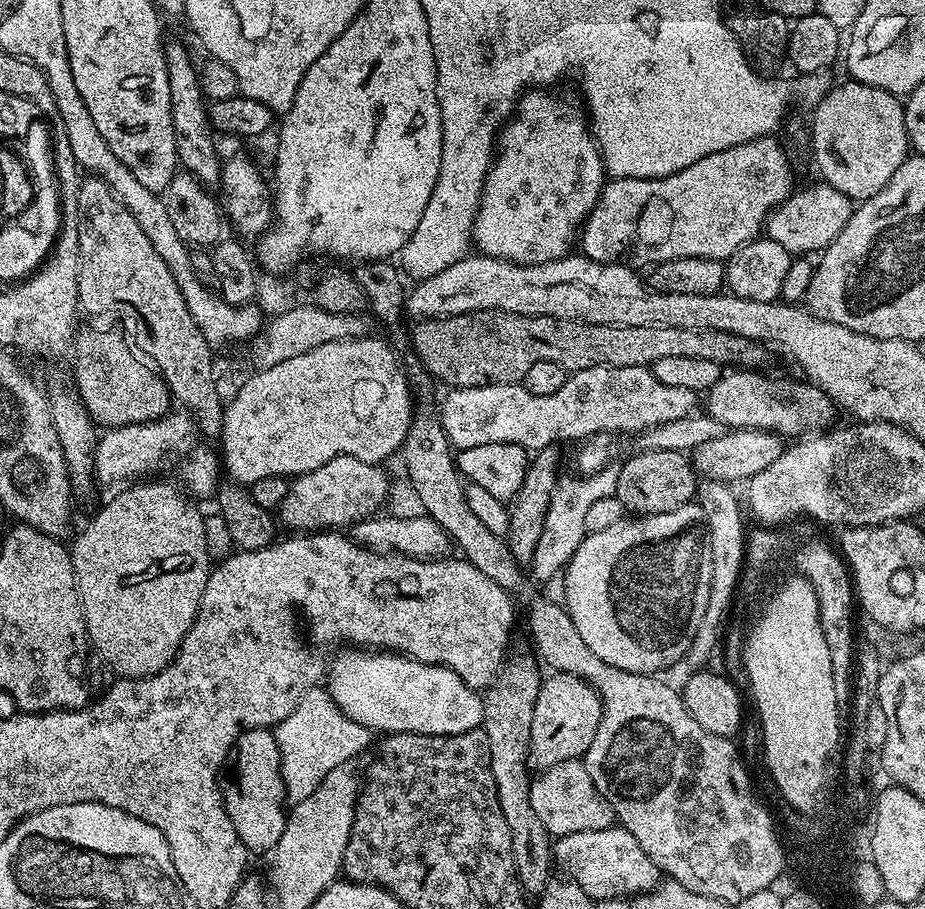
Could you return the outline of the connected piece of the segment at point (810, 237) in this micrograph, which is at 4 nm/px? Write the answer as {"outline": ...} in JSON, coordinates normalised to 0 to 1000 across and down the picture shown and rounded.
{"outline":[[[883,200],[879,207],[857,210],[856,215],[842,224],[832,234],[828,243],[829,263],[841,266],[845,275],[857,279],[864,277],[890,278],[891,274],[906,262],[910,249],[921,239],[923,222],[910,209],[902,209],[902,205]]]}

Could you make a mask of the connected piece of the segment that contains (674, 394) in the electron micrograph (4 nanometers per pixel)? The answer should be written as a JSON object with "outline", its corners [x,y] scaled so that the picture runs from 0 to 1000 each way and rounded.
{"outline":[[[642,403],[635,404],[634,407],[619,409],[615,413],[614,418],[609,422],[606,429],[601,429],[595,435],[577,435],[563,422],[554,421],[534,421],[523,426],[499,426],[492,427],[485,430],[485,435],[481,438],[478,447],[476,446],[476,464],[479,469],[480,476],[483,477],[484,484],[488,486],[490,494],[497,496],[499,494],[508,494],[511,491],[523,491],[526,487],[533,486],[551,486],[556,490],[563,490],[572,495],[583,495],[585,493],[596,492],[597,490],[606,487],[605,484],[623,484],[622,486],[643,481],[648,477],[657,477],[653,475],[684,475],[691,477],[709,471],[712,468],[719,468],[720,464],[729,464],[735,460],[744,459],[751,454],[752,436],[750,429],[738,428],[737,426],[721,425],[712,420],[711,416],[707,416],[702,404],[685,404],[685,403]]]}

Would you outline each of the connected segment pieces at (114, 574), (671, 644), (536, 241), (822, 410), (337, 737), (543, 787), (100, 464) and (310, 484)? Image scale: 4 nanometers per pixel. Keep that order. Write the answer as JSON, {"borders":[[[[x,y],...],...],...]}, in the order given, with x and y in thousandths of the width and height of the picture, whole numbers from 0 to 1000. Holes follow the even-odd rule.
{"borders":[[[[159,528],[144,531],[142,535],[138,535],[144,535],[144,537],[138,537],[135,541],[128,542],[122,550],[115,551],[101,565],[99,573],[83,587],[82,595],[76,598],[80,636],[82,637],[82,648],[86,650],[86,661],[91,672],[91,693],[94,703],[96,705],[99,703],[99,708],[104,712],[105,719],[126,739],[124,741],[126,745],[141,748],[152,748],[159,744],[171,741],[190,723],[190,717],[195,714],[195,707],[199,705],[200,697],[205,693],[205,689],[214,675],[218,649],[223,649],[225,631],[231,624],[231,616],[224,601],[223,579],[221,578],[222,564],[216,564],[206,554],[209,551],[194,536],[190,538],[188,534],[181,532],[177,528]]],[[[751,552],[738,554],[733,561],[720,565],[676,570],[664,574],[664,579],[656,583],[632,589],[608,630],[608,663],[625,699],[646,724],[651,724],[651,728],[668,737],[698,744],[714,741],[717,735],[743,723],[746,706],[750,706],[750,696],[763,677],[763,664],[768,662],[770,623],[759,606],[762,594],[761,561]]],[[[571,99],[563,105],[557,120],[556,127],[541,142],[538,157],[534,164],[532,184],[528,186],[528,195],[523,201],[523,212],[519,219],[519,230],[515,233],[515,242],[510,246],[510,263],[516,278],[524,282],[533,282],[539,286],[550,286],[557,290],[585,290],[596,286],[605,286],[615,281],[624,267],[625,261],[631,250],[631,243],[640,234],[641,227],[646,222],[649,210],[655,201],[653,188],[653,175],[649,173],[649,163],[644,160],[644,151],[641,150],[637,133],[632,124],[627,123],[614,110],[605,106],[596,106],[592,99]]],[[[787,407],[772,425],[763,428],[764,457],[770,458],[784,472],[822,472],[840,476],[848,482],[861,482],[879,473],[890,472],[899,462],[902,446],[897,437],[877,420],[869,420],[862,436],[851,436],[835,418],[822,414],[817,407]]],[[[343,755],[331,763],[326,763],[326,772],[322,772],[322,777],[318,777],[318,781],[314,781],[314,785],[309,785],[309,790],[305,790],[305,794],[297,798],[296,804],[303,826],[307,873],[312,886],[326,882],[326,878],[339,873],[339,869],[344,869],[344,860],[348,860],[348,856],[352,856],[352,851],[357,851],[361,843],[375,836],[386,835],[390,831],[388,827],[404,813],[399,801],[383,794],[374,785],[370,785],[370,781],[363,776],[361,768],[350,755]]],[[[627,834],[587,846],[576,857],[573,882],[577,886],[577,895],[586,900],[586,909],[590,909],[594,920],[598,922],[621,917],[625,913],[655,913],[667,905],[659,882],[655,882],[655,878],[644,868],[638,847],[634,847]]],[[[183,452],[179,458],[152,466],[137,466],[126,471],[116,472],[105,483],[102,499],[102,528],[105,534],[125,532],[129,528],[142,529],[155,525],[162,515],[169,515],[185,497],[198,498],[209,492],[208,483],[214,480],[214,471],[209,459],[202,452]],[[199,493],[199,494],[198,494]],[[152,523],[152,524],[151,524]],[[142,524],[147,524],[143,525]]],[[[382,502],[357,504],[357,508],[344,513],[344,517],[329,519],[312,531],[309,548],[305,548],[301,560],[302,575],[316,581],[311,583],[317,586],[336,587],[351,583],[372,583],[386,576],[388,572],[408,567],[414,560],[411,558],[419,546],[419,524],[413,516],[411,510],[397,510]]]]}

